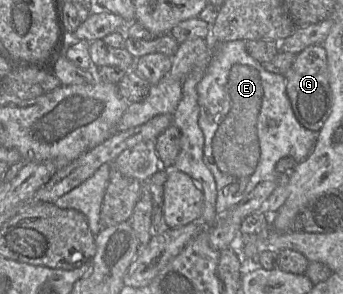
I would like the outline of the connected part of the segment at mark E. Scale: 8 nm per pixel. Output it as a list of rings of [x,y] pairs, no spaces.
[[[235,40],[215,44],[212,52],[211,61],[207,70],[198,84],[198,103],[200,107],[199,126],[204,134],[204,161],[214,176],[217,189],[216,212],[221,215],[234,206],[236,206],[243,198],[245,198],[259,183],[270,177],[277,176],[276,164],[283,157],[293,157],[296,162],[306,159],[312,152],[318,133],[305,128],[297,120],[290,99],[286,91],[286,78],[284,75],[272,73],[266,70],[262,64],[255,60],[246,49],[246,40]]]

